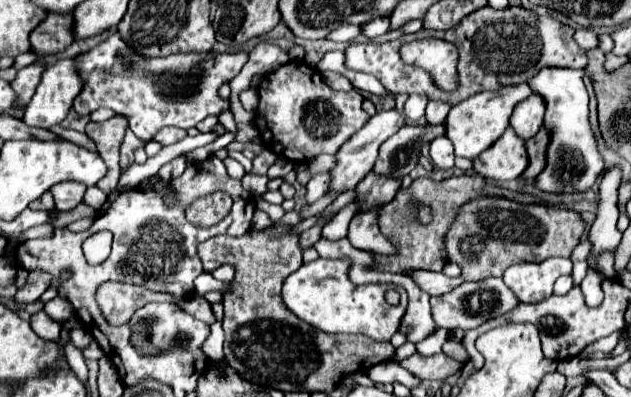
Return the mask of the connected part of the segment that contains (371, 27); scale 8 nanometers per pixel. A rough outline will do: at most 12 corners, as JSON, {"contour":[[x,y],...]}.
{"contour":[[372,19],[362,25],[366,37],[384,35],[390,19]]}

